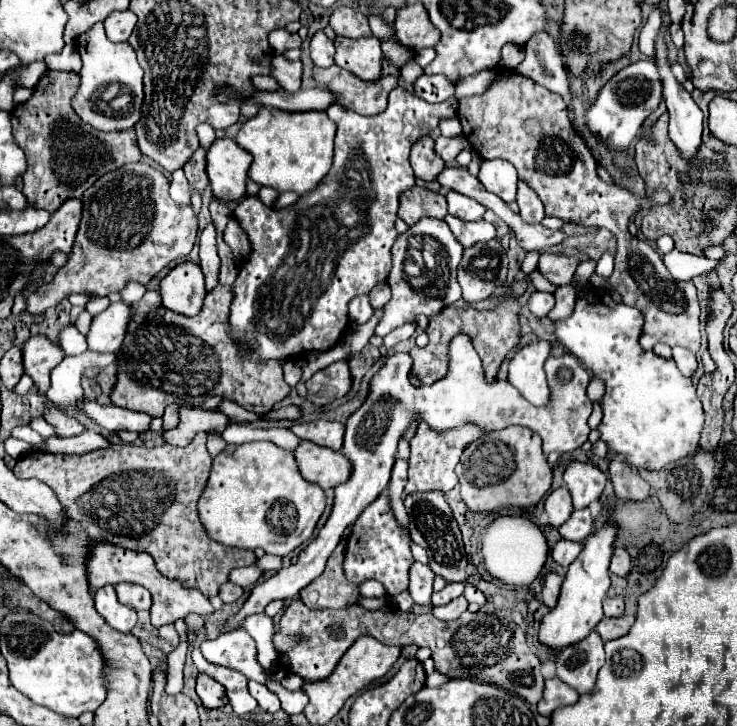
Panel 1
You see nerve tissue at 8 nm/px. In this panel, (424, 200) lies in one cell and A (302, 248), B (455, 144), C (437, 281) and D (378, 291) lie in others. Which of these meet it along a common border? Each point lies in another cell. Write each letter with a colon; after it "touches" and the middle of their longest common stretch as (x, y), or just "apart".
A: touches (399, 200)
B: apart
C: touches (426, 216)
D: apart

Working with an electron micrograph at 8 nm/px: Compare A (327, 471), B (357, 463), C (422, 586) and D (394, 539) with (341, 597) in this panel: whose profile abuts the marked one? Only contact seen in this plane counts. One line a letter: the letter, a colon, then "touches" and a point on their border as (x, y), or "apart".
A: apart
B: touches (322, 571)
C: apart
D: touches (343, 568)

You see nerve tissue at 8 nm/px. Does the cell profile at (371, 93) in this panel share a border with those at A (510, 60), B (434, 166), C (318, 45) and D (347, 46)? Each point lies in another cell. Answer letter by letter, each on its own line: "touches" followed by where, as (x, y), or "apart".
A: apart
B: apart
C: touches (324, 67)
D: touches (357, 76)

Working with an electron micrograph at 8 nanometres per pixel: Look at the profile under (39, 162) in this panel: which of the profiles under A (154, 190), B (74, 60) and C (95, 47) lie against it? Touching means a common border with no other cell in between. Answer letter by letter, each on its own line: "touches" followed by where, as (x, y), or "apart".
A: touches (110, 171)
B: touches (62, 70)
C: touches (87, 122)

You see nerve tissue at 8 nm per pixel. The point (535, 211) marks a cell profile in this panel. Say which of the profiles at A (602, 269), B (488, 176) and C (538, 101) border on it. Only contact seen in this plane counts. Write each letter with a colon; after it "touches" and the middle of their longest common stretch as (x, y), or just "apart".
A: apart
B: touches (516, 190)
C: touches (537, 194)

